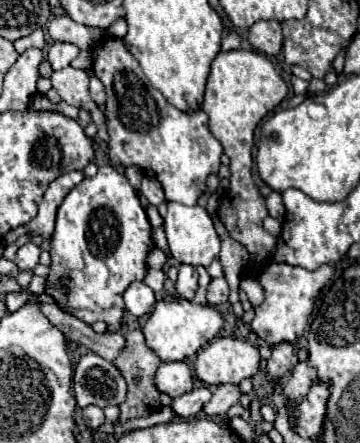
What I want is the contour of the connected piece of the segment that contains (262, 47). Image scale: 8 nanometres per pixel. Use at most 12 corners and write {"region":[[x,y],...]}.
{"region":[[260,20],[250,28],[252,48],[276,56],[282,48],[282,26]]}

